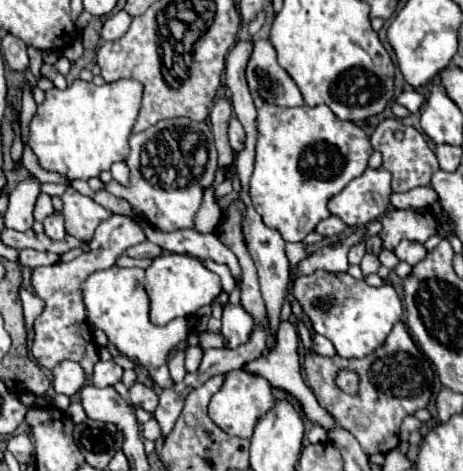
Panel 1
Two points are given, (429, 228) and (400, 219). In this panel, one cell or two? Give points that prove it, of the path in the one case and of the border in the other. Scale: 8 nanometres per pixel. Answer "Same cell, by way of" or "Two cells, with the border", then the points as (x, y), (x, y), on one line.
Same cell, by way of (412, 229)

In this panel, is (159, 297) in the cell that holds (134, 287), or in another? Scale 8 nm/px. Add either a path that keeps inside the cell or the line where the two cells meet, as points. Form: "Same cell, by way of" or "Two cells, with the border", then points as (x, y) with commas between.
Two cells, with the border (145, 269), (144, 288), (148, 293), (149, 317), (152, 324), (165, 326), (176, 318), (189, 317)

